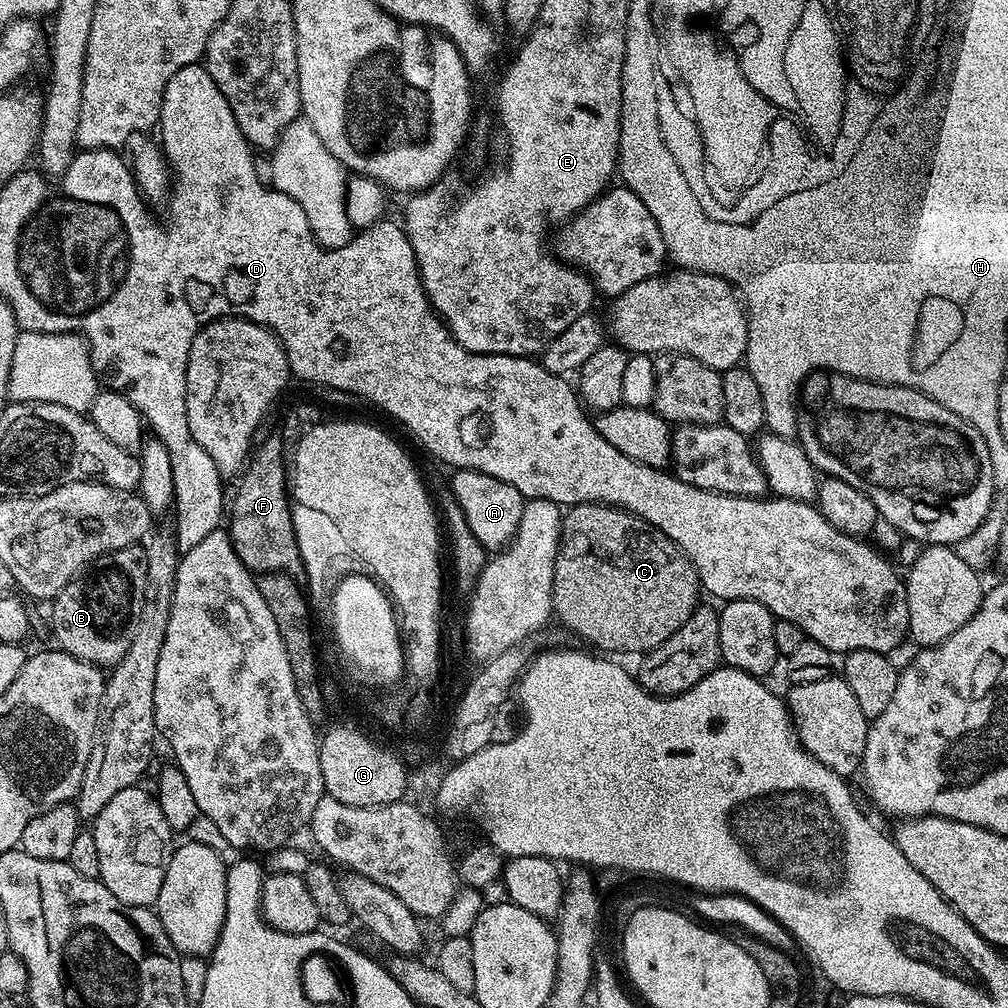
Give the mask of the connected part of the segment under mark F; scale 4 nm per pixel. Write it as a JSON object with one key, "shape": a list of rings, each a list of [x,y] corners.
{"shape":[[[280,434],[266,437],[261,444],[259,441],[258,447],[251,453],[246,471],[239,477],[241,480],[236,488],[236,497],[233,500],[231,497],[226,531],[238,558],[248,567],[249,572],[284,572],[288,576],[300,578],[304,576],[304,563],[296,541],[297,521],[292,520],[293,505],[286,483],[284,448],[286,441]]]}

